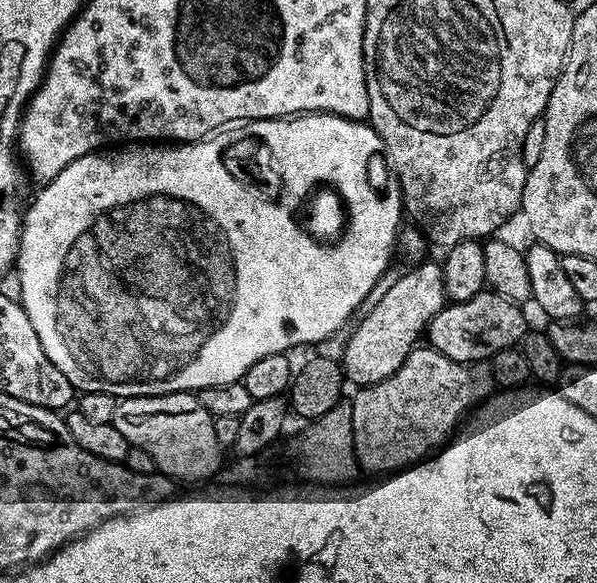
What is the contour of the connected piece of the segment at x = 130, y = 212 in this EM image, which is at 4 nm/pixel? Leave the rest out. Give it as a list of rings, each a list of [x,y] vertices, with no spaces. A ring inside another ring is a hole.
[[[312,112],[283,118],[276,124],[276,128],[282,132],[272,133],[267,140],[266,128],[267,125],[261,120],[247,120],[209,138],[193,142],[178,142],[173,146],[162,142],[134,142],[113,150],[90,152],[84,158],[76,158],[76,162],[64,166],[56,178],[37,189],[30,209],[25,209],[22,231],[18,237],[16,271],[20,276],[23,295],[20,303],[28,314],[28,322],[32,322],[36,330],[36,338],[40,338],[40,346],[44,346],[44,354],[52,358],[52,362],[75,389],[129,398],[163,396],[169,392],[193,393],[199,388],[231,384],[242,379],[252,362],[260,362],[260,358],[268,358],[268,354],[289,353],[290,348],[318,344],[336,335],[342,327],[345,329],[351,323],[350,315],[371,299],[370,291],[377,286],[378,279],[385,274],[390,264],[390,255],[396,249],[400,227],[404,222],[402,191],[398,189],[397,179],[392,175],[380,134],[376,134],[369,123],[333,116],[331,112]],[[266,172],[279,172],[279,186],[298,195],[294,200],[294,208],[292,204],[292,211],[286,207],[283,212],[278,212],[278,216],[282,216],[282,224],[278,224],[278,236],[282,236],[282,240],[298,240],[298,260],[262,260],[262,236],[266,236],[266,232],[262,232],[262,224],[246,228],[246,196],[257,200],[271,199],[272,193],[266,189],[270,184],[270,176]]]

